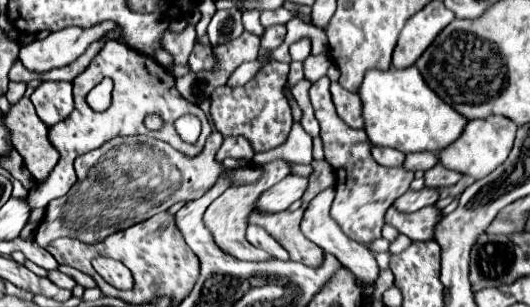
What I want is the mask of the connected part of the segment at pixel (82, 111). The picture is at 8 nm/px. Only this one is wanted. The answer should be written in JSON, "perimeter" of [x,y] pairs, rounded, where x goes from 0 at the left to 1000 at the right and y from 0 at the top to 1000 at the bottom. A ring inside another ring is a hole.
{"perimeter":[[[204,137],[189,169],[185,182],[174,195],[174,208],[151,241],[140,254],[140,332],[143,332],[143,352],[140,352],[140,371],[132,371],[132,384],[125,384],[125,397],[109,397],[102,410],[91,417],[91,450],[98,463],[98,476],[109,489],[113,502],[113,521],[109,534],[102,541],[102,554],[94,560],[94,573],[68,599],[68,612],[57,619],[53,632],[53,671],[57,678],[87,678],[94,651],[102,645],[113,645],[121,638],[136,599],[145,593],[145,573],[140,554],[140,521],[143,508],[151,502],[162,502],[177,482],[189,482],[196,463],[219,450],[219,443],[249,443],[249,436],[272,436],[272,443],[291,443],[291,450],[302,450],[317,469],[325,469],[332,489],[340,489],[343,502],[351,508],[366,508],[366,502],[377,502],[381,482],[385,482],[385,456],[389,443],[400,430],[385,365],[374,352],[374,345],[358,345],[358,332],[351,332],[332,280],[328,280],[328,248],[306,215],[298,208],[287,182],[275,182],[230,137]],[[192,254],[211,254],[215,267],[215,293],[211,293],[211,339],[200,365],[177,365],[166,339],[162,339],[162,306],[192,267]],[[283,365],[294,365],[309,384],[313,410],[298,430],[283,430],[275,423],[272,410],[272,378],[283,371]],[[351,371],[366,371],[377,397],[381,397],[381,436],[374,450],[370,469],[351,469],[343,463],[343,450],[336,443],[336,430],[328,423],[328,391],[340,384],[340,378],[351,378]]]}

